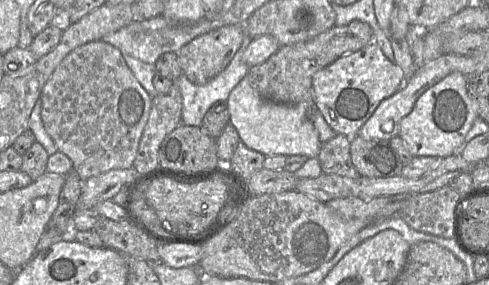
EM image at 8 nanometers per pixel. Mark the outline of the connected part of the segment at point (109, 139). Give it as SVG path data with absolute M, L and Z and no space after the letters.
M102 40L81 45L67 54L55 68L41 92L41 119L57 149L73 163L82 181L116 169L133 167L139 142L148 121L152 97L127 66L122 52Z

